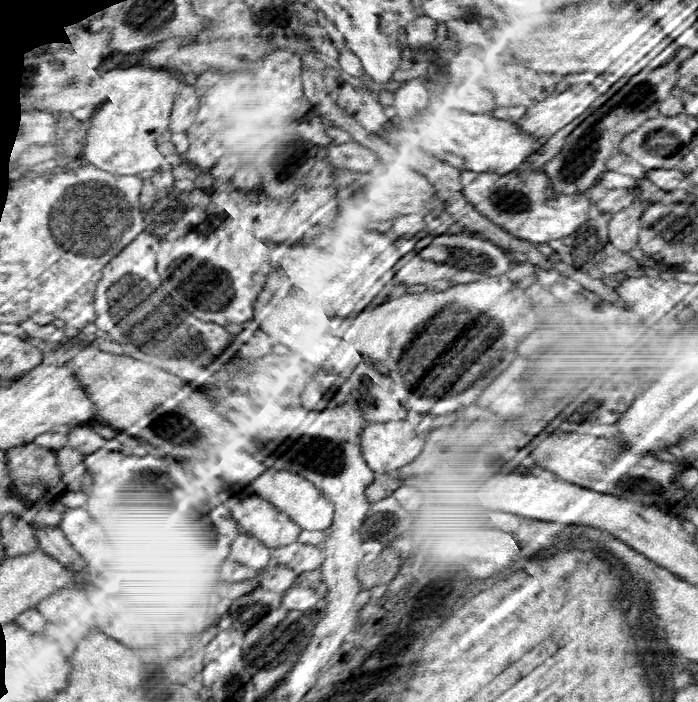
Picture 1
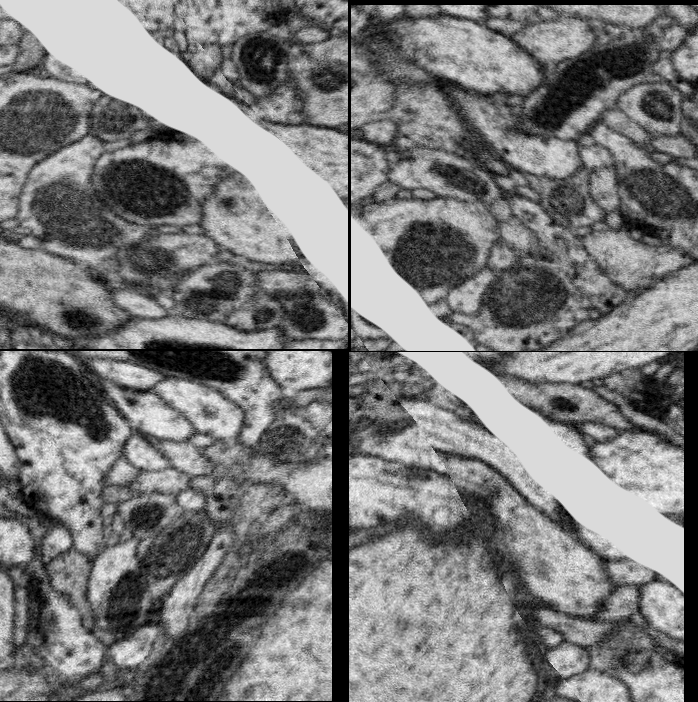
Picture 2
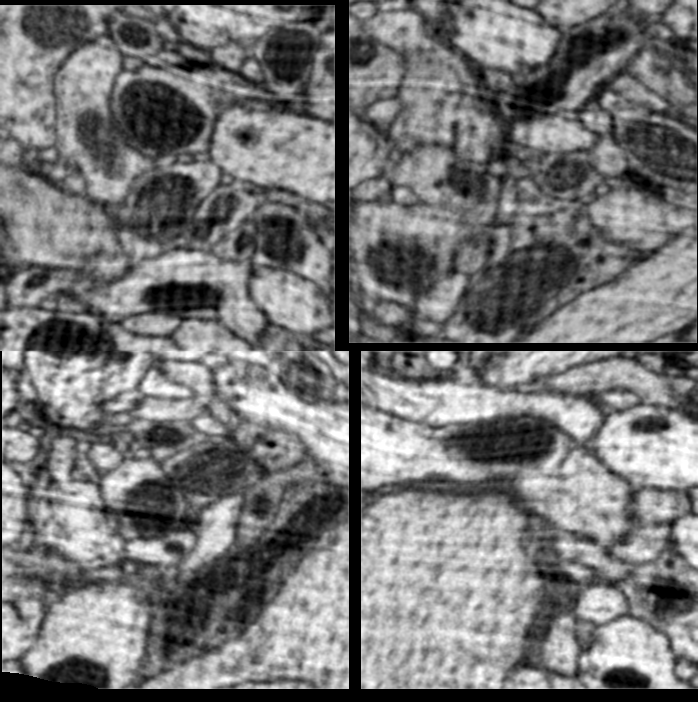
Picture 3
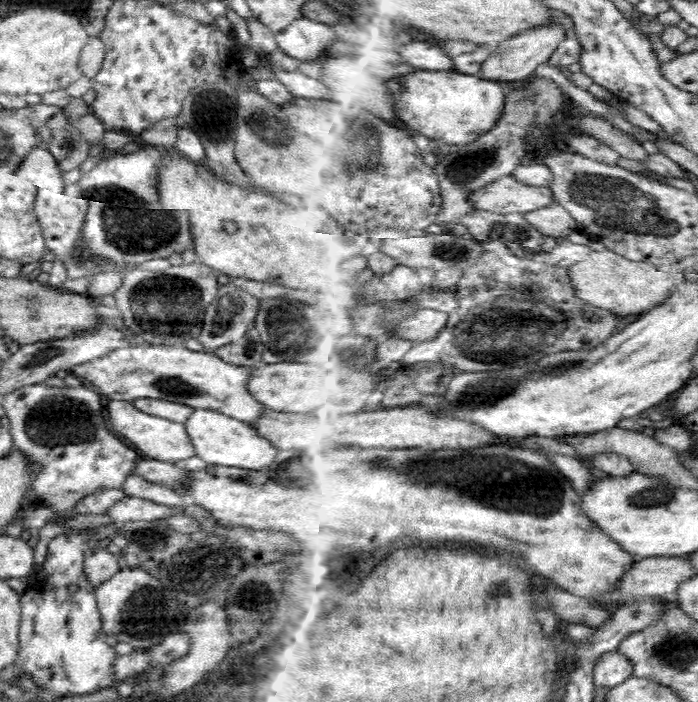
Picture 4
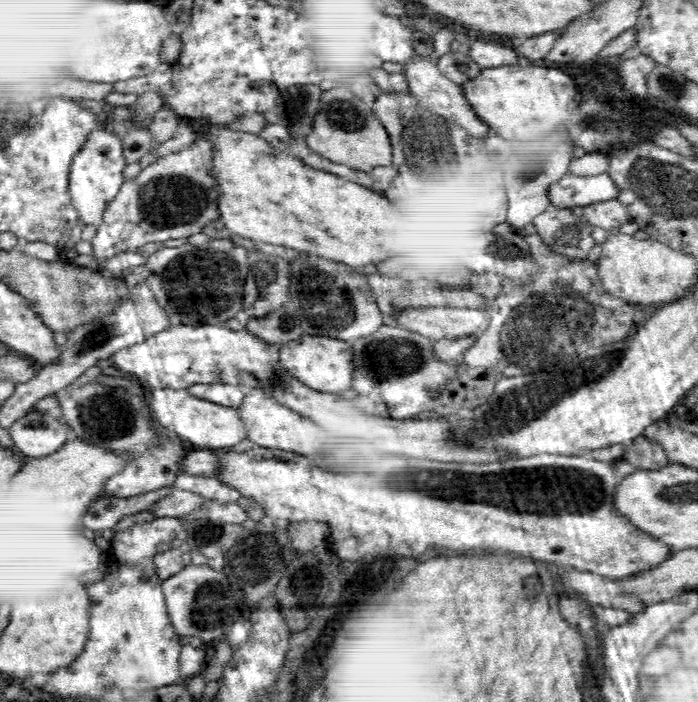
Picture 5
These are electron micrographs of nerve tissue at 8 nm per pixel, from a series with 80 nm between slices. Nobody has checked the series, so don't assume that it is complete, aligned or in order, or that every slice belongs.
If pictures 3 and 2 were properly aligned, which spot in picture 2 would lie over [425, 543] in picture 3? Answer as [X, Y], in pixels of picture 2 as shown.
[399, 621]

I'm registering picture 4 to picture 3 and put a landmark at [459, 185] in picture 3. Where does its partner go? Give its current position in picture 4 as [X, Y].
[433, 245]

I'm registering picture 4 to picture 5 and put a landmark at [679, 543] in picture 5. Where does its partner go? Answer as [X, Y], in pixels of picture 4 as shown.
[631, 554]

